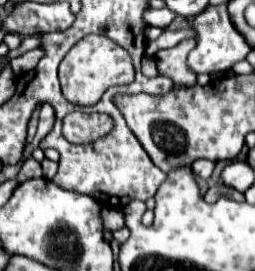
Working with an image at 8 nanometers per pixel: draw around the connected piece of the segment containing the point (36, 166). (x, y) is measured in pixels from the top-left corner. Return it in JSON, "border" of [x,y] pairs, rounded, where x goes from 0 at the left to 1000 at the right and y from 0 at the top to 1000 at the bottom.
{"border":[[[114,576],[82,613],[67,672],[98,672],[98,664],[122,664],[122,657],[161,657],[161,649],[169,649],[161,642],[161,605],[129,576]]]}

